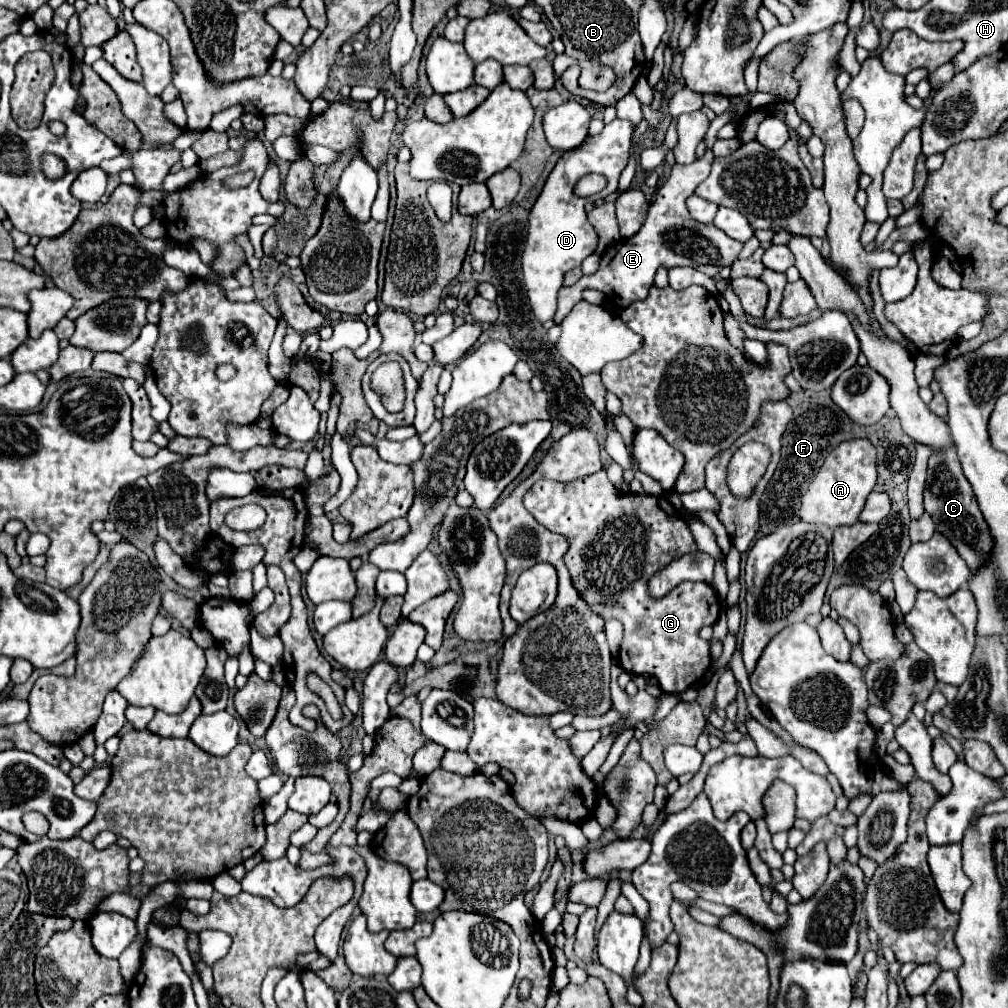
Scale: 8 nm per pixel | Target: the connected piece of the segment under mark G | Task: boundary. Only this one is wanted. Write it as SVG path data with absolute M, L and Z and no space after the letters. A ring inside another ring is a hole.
M603 471L569 483L541 479L525 493L523 503L541 525L569 539L565 565L577 593L581 593L581 599L603 619L619 619L623 623L625 633L619 651L621 667L631 675L655 677L663 691L685 691L687 687L699 683L711 667L711 655L709 643L699 639L697 633L703 625L713 625L719 619L721 603L715 589L705 587L703 582L685 581L659 599L651 597L647 591L647 579L653 577L653 573L661 571L669 565L669 561L681 557L683 553L697 551L689 525L681 515L677 515L677 509L665 497L619 493Z

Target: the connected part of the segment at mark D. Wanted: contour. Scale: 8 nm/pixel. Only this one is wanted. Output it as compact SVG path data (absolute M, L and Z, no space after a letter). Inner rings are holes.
M613 119L603 127L599 135L587 137L579 147L573 151L565 151L563 157L557 161L555 169L545 181L545 187L535 201L531 213L529 213L529 231L527 231L527 245L521 257L523 263L523 275L525 275L525 287L529 295L529 305L537 321L545 323L553 319L557 309L557 293L563 287L563 275L579 267L581 261L591 255L597 249L597 233L585 221L585 203L603 199L617 191L621 171L627 165L629 159L629 147L631 147L631 135L633 135L633 123L627 119ZM587 173L601 173L607 177L607 187L593 195L593 197L577 197L573 193L575 183L587 175Z

